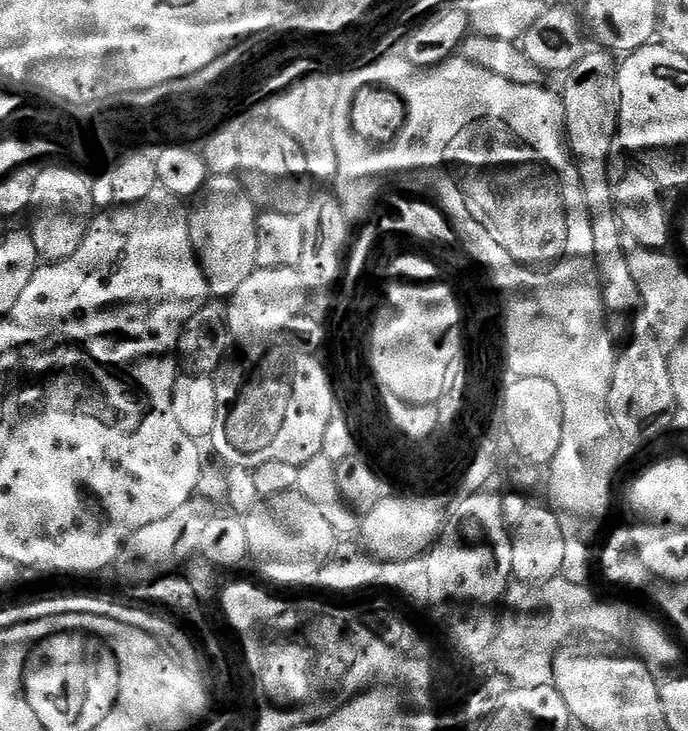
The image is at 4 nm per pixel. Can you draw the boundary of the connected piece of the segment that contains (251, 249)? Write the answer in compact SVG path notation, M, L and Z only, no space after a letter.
M209 175L208 183L205 184L204 190L200 193L198 199L195 201L195 204L196 209L193 207L190 212L190 234L192 235L194 246L196 247L196 256L199 257L200 264L204 267L204 273L208 278L208 289L213 297L224 296L223 298L230 298L234 294L234 290L238 290L238 286L242 286L242 282L246 282L246 278L250 278L250 274L254 274L257 269L256 259L258 258L258 230L256 229L256 217L258 215L258 209L254 201L249 198L248 192L244 188L244 181L239 175Z

